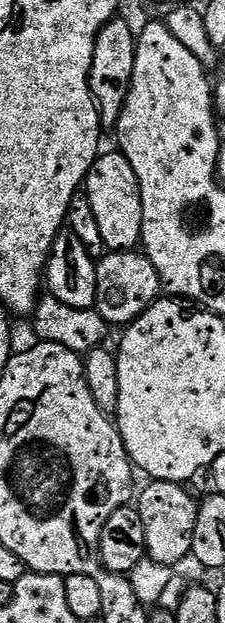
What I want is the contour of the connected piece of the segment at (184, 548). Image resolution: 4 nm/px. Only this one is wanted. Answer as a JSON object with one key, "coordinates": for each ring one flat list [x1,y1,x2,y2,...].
{"coordinates":[[152,480,144,488,138,507,142,514,142,526,146,526,147,559,159,564,177,566,188,555,193,555,196,539,194,530,200,514,200,504,184,484,175,484,165,480]]}

